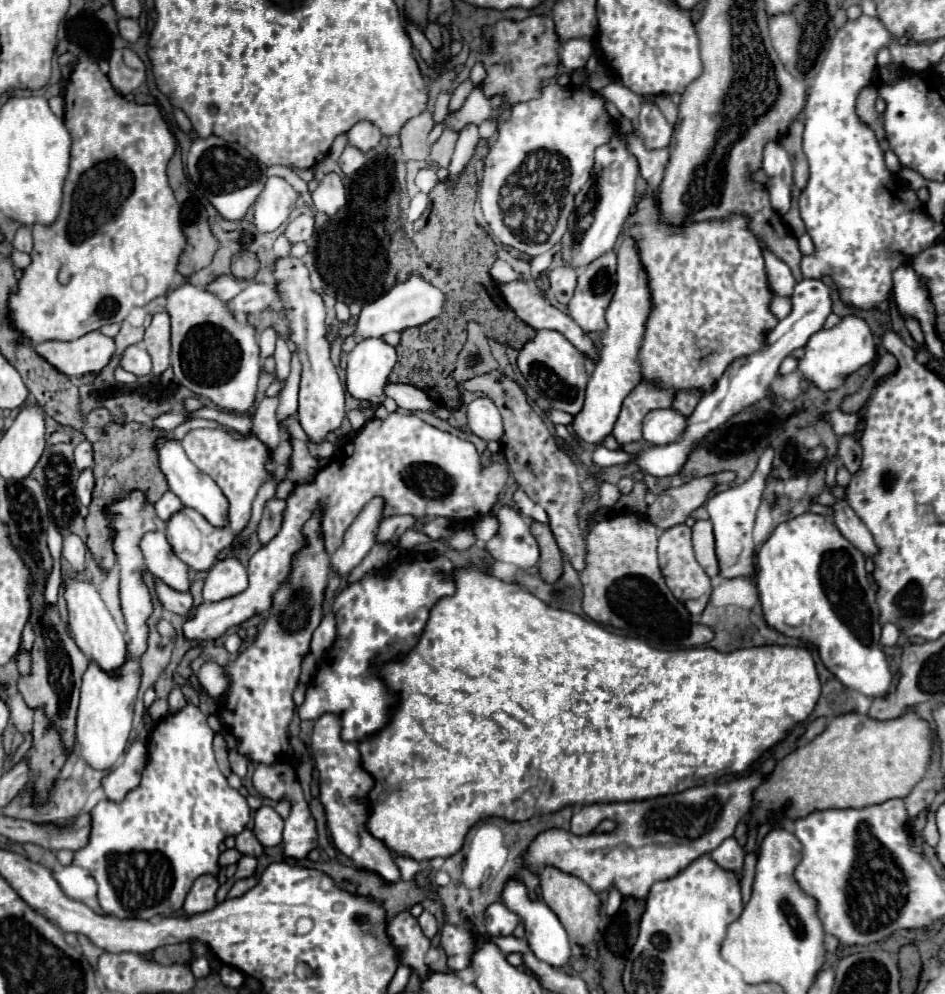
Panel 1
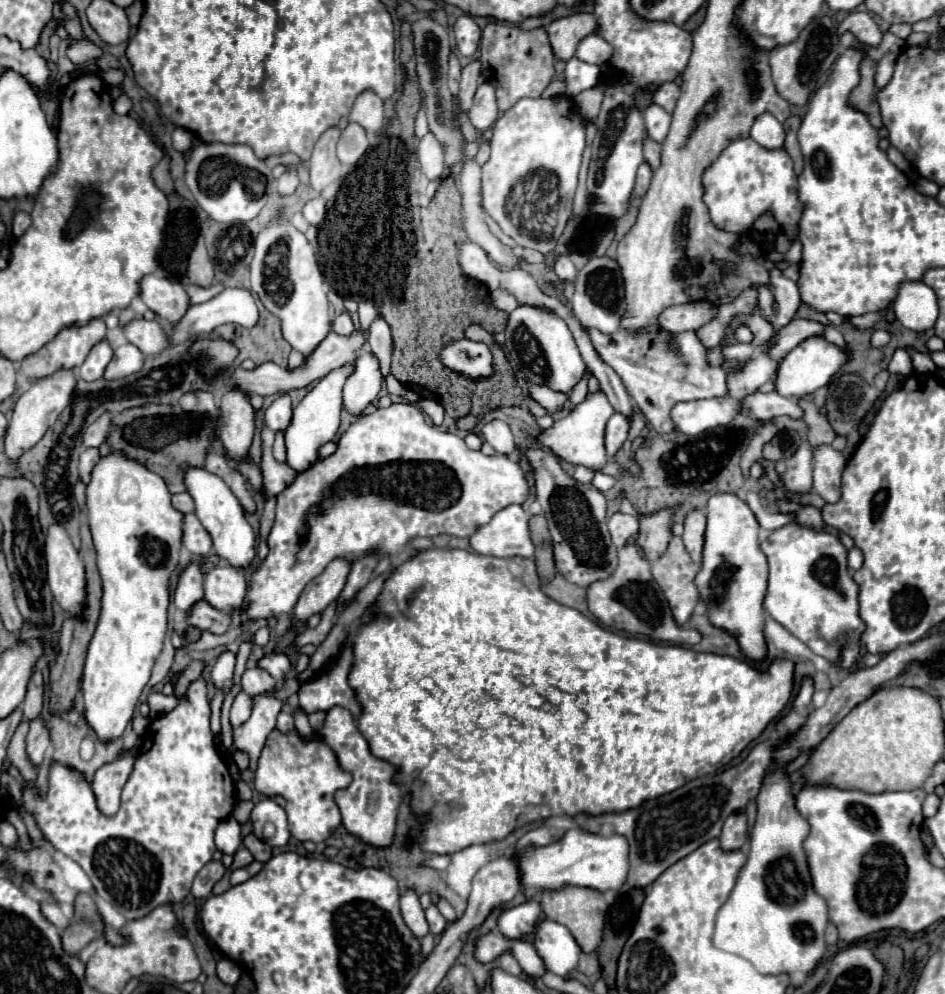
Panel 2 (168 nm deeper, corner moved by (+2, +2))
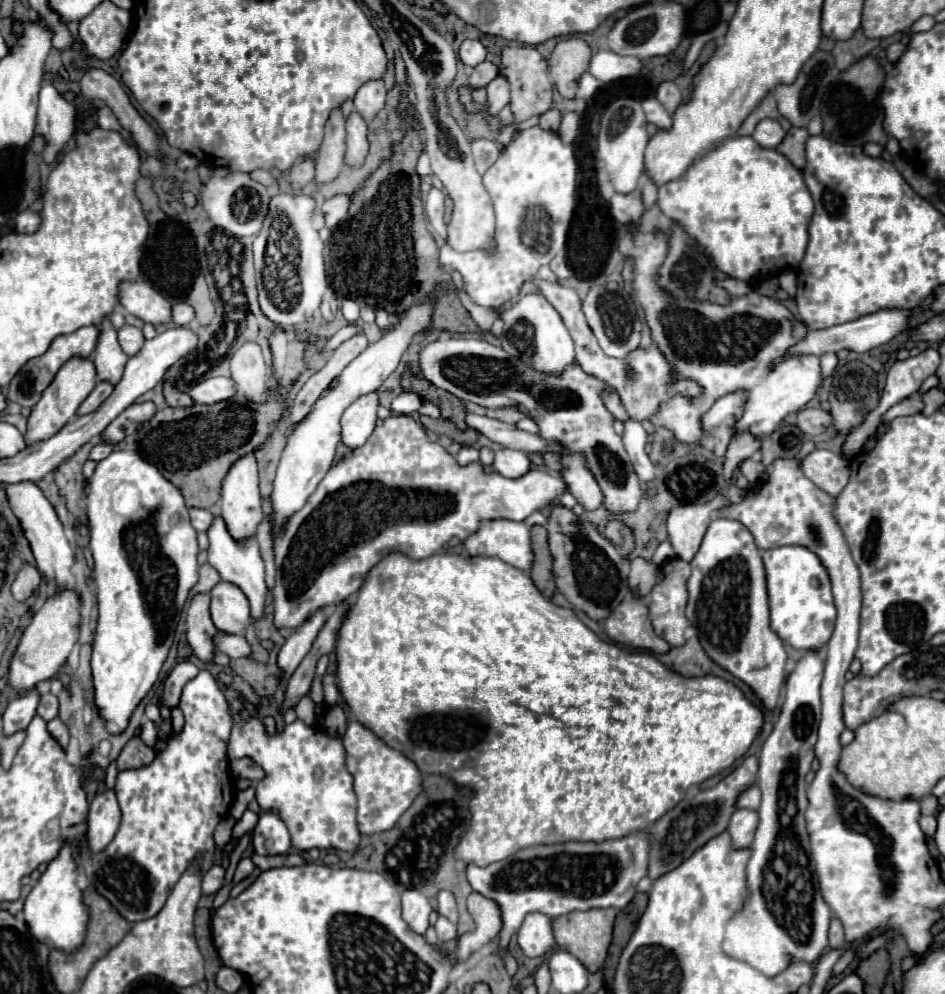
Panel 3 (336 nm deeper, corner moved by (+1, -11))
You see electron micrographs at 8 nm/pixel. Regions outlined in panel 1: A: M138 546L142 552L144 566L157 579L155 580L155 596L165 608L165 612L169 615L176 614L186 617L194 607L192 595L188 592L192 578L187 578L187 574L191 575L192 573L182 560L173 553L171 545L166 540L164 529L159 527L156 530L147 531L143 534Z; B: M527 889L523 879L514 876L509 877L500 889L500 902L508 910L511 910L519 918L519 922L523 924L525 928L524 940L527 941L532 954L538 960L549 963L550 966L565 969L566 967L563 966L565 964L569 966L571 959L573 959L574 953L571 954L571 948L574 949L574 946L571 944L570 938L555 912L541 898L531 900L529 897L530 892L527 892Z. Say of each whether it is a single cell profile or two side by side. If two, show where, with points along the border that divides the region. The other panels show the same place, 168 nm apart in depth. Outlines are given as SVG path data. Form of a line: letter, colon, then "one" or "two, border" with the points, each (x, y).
A: two, border (156, 578), (159, 577), (178, 591), (187, 592)
B: one

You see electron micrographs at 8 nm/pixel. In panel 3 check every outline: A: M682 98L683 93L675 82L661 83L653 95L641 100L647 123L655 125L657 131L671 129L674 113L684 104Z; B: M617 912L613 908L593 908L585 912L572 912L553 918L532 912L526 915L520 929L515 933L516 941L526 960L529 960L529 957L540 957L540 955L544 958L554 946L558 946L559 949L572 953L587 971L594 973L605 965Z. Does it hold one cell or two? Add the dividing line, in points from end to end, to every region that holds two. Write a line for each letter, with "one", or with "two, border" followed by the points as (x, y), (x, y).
A: two, border (653, 94), (661, 105), (672, 116)
B: two, border (551, 918), (551, 931), (556, 945)

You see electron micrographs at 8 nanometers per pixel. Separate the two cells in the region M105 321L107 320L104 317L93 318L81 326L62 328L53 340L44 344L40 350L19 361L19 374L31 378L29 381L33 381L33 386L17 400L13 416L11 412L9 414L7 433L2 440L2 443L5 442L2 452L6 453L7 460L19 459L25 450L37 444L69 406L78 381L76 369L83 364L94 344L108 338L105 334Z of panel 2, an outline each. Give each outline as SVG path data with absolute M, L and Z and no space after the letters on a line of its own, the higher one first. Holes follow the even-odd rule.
M104 317L93 318L93 320L81 326L62 328L62 330L53 337L53 340L44 344L40 350L37 350L34 354L29 354L29 356L19 361L19 374L21 374L21 376L25 374L27 378L31 378L29 381L33 381L49 376L61 368L78 369L89 355L93 345L97 344L98 341L108 338L108 335L105 334L105 332L107 332L107 330L105 330L105 321L107 320Z
M61 368L57 372L33 380L31 388L21 394L21 398L15 404L13 416L10 412L8 429L2 443L5 442L5 448L2 452L6 453L7 460L15 461L28 448L32 448L46 434L50 427L58 420L65 408L71 403L71 397L77 386L78 373L76 369Z

